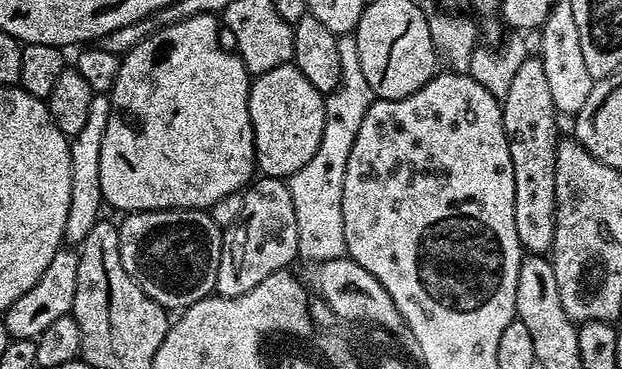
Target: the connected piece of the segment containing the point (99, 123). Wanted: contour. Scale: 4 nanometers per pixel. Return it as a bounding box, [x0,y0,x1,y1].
[64,93,111,247]

